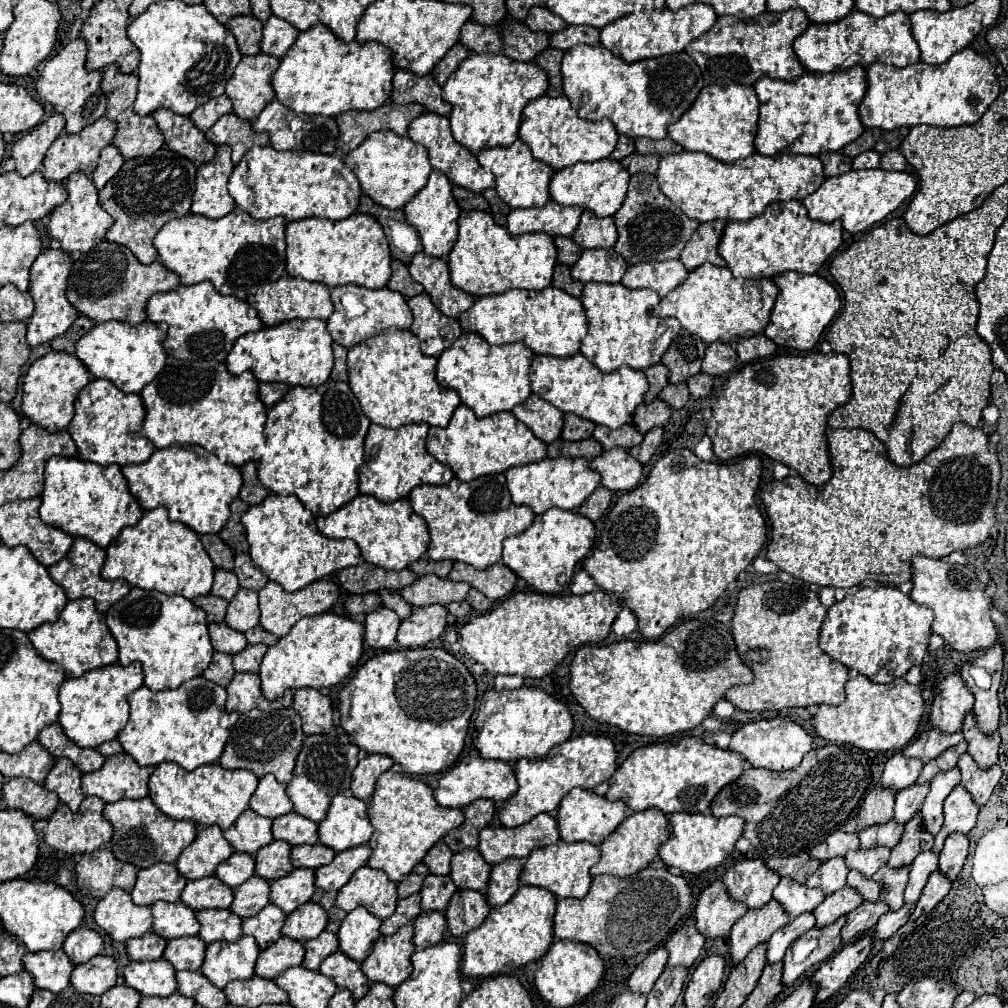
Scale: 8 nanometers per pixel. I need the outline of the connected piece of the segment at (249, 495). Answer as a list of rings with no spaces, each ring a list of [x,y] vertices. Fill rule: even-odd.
[[[246,462],[242,468],[242,478],[244,478],[244,484],[242,484],[242,490],[240,490],[240,498],[246,502],[246,504],[260,504],[270,492],[268,488],[264,488],[258,480],[258,474],[256,474],[256,464],[254,462]]]

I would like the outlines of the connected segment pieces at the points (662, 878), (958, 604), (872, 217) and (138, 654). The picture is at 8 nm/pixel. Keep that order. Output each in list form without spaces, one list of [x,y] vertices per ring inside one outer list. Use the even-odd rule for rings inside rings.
[[[644,868],[634,876],[618,878],[610,874],[594,876],[594,884],[590,892],[578,900],[578,898],[562,898],[556,904],[554,916],[554,936],[562,940],[574,940],[594,946],[604,958],[632,958],[638,952],[650,952],[654,948],[660,948],[670,934],[676,930],[676,924],[692,912],[692,888],[688,886],[684,876],[674,876],[666,868]]]
[[[916,556],[912,560],[914,568],[914,588],[910,598],[918,604],[930,606],[936,612],[932,632],[940,634],[954,650],[958,652],[984,652],[998,640],[996,626],[990,618],[992,598],[986,596],[986,584],[982,584],[974,570],[968,566],[952,566],[940,560],[932,560],[926,556]],[[984,640],[984,642],[982,642]]]
[[[850,170],[842,176],[826,178],[824,184],[810,196],[804,198],[808,216],[820,222],[840,220],[844,230],[858,234],[874,224],[882,222],[890,212],[894,212],[904,200],[908,200],[916,190],[916,178],[908,172],[886,172],[876,170]]]
[[[132,588],[126,598],[106,612],[106,624],[120,646],[118,662],[122,666],[142,662],[144,684],[150,690],[178,688],[186,680],[200,676],[214,654],[206,614],[180,594],[166,596],[156,590]]]

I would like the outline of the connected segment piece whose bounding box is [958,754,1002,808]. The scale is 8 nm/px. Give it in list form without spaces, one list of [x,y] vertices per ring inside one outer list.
[[[964,754],[960,760],[958,760],[958,768],[962,772],[962,780],[960,780],[960,786],[972,796],[974,804],[978,808],[982,808],[992,790],[996,788],[996,784],[1000,782],[1000,776],[1002,776],[1002,770],[1000,766],[994,766],[994,768],[988,768],[988,770],[982,770],[976,766],[976,762],[972,760],[970,754]]]

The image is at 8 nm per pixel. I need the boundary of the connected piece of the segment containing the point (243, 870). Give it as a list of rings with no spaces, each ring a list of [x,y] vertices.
[[[234,852],[224,864],[218,866],[218,872],[216,876],[228,884],[230,888],[236,888],[240,886],[246,878],[254,876],[254,856],[252,854],[240,854],[240,852]]]

